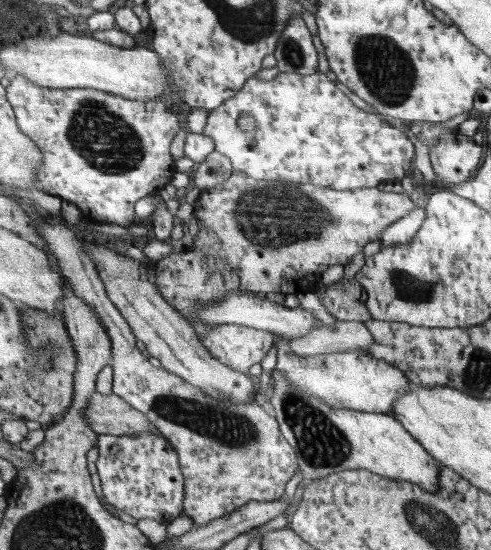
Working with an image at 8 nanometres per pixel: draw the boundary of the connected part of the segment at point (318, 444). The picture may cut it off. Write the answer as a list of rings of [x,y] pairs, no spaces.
[[[275,368],[271,378],[275,379],[275,388],[270,390],[268,407],[275,412],[287,441],[295,446],[305,474],[304,484],[345,470],[365,469],[414,483],[432,493],[439,490],[441,462],[433,458],[392,414],[363,413],[345,408],[335,410],[315,396],[301,394],[291,384],[291,379],[283,376],[282,370]]]

